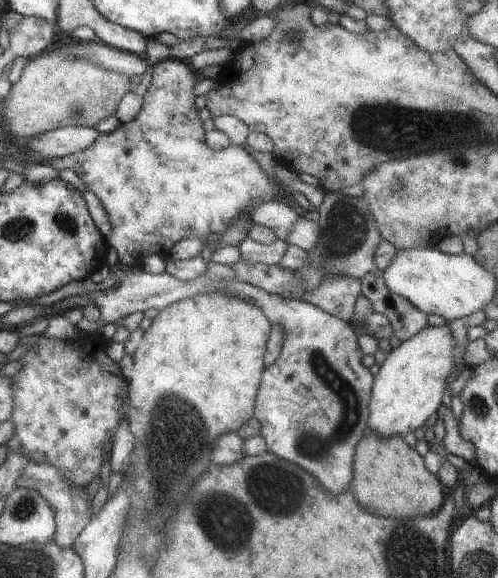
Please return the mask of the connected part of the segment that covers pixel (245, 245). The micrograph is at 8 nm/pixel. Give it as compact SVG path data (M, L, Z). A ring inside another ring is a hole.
M246 236L238 243L237 249L239 260L270 266L277 265L281 261L287 246L286 241L278 238L269 245L263 245Z

